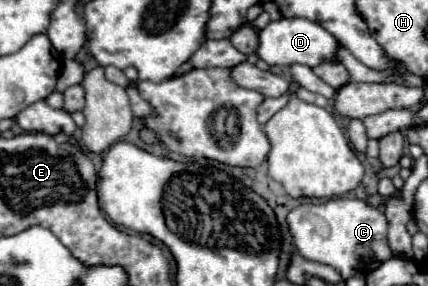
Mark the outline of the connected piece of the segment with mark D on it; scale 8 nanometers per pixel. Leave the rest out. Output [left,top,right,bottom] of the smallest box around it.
[257,19,341,67]

